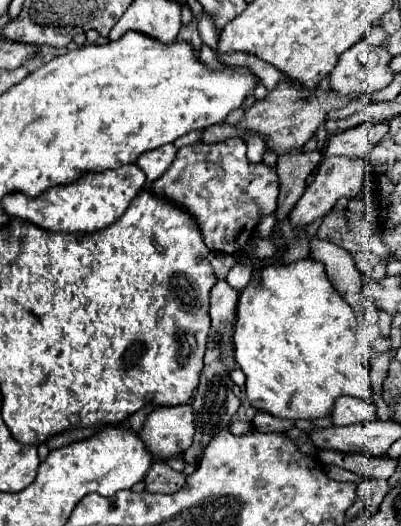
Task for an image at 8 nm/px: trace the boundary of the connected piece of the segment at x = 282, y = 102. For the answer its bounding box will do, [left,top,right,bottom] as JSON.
[200,81,358,155]

